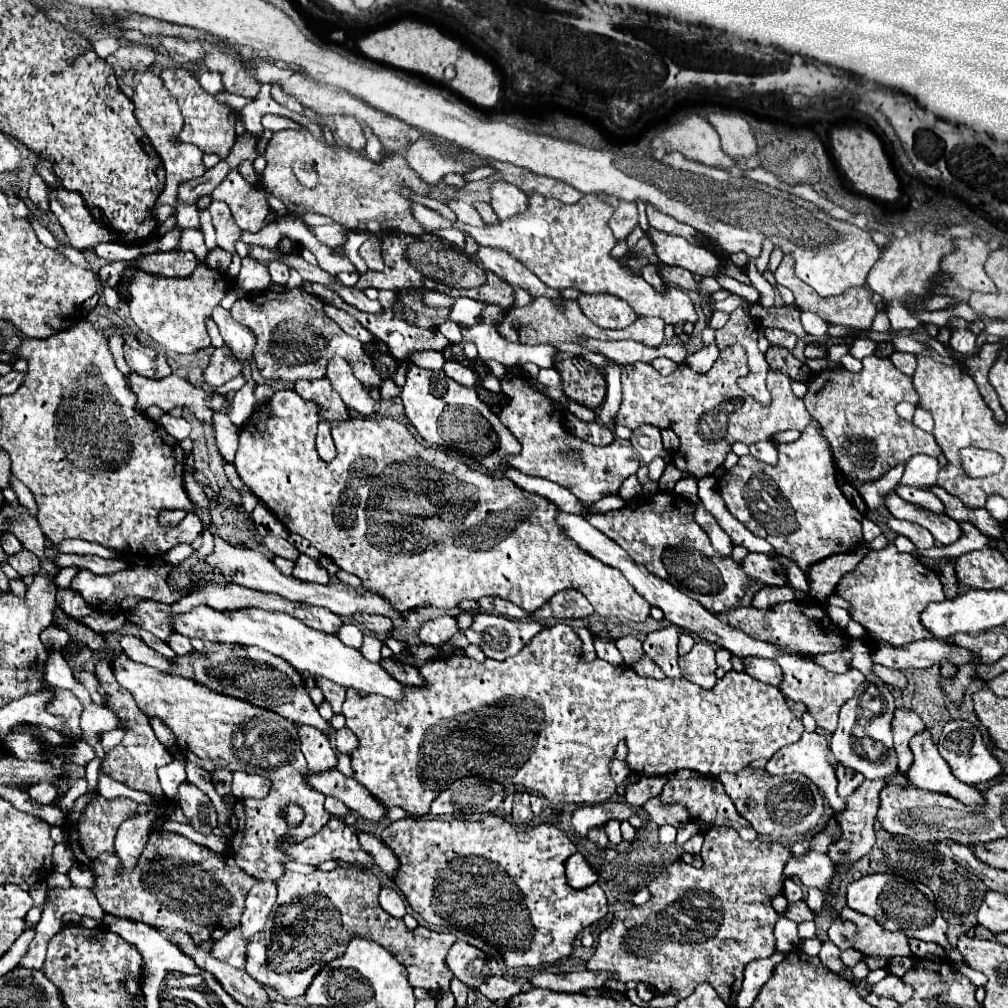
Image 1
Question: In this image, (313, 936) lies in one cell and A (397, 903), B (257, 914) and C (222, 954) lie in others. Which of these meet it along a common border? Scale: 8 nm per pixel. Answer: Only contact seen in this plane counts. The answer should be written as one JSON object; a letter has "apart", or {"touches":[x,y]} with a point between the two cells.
{"A":{"touches":[384,909]},"B":{"touches":[268,916]},"C":{"touches":[245,955]}}

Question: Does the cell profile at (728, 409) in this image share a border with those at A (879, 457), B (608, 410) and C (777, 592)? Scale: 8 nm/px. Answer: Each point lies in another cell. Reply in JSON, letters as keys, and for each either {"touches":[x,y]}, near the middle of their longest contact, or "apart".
{"A":{"touches":[806,408]},"B":{"touches":[621,396]},"C":"apart"}

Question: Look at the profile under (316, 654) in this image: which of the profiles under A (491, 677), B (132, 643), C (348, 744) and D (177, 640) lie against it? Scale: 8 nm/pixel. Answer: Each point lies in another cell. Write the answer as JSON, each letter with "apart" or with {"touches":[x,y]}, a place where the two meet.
{"A":{"touches":[379,694]},"B":{"touches":[262,649]},"C":"apart","D":{"touches":[183,635]}}

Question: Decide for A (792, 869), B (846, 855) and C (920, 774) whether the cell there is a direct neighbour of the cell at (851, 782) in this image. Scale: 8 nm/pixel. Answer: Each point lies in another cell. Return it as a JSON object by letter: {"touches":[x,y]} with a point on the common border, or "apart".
{"A":"apart","B":{"touches":[857,789]},"C":"apart"}

